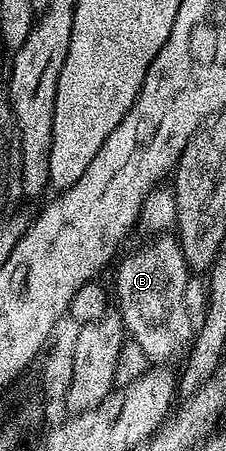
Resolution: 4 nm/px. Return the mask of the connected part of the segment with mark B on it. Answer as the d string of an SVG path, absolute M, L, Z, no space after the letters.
M165 234L154 238L157 239L133 251L120 262L115 274L115 294L119 302L117 312L130 339L139 344L150 361L165 362L178 353L179 356L190 345L195 328L191 324L192 315L184 307L189 269L180 245L174 237Z

